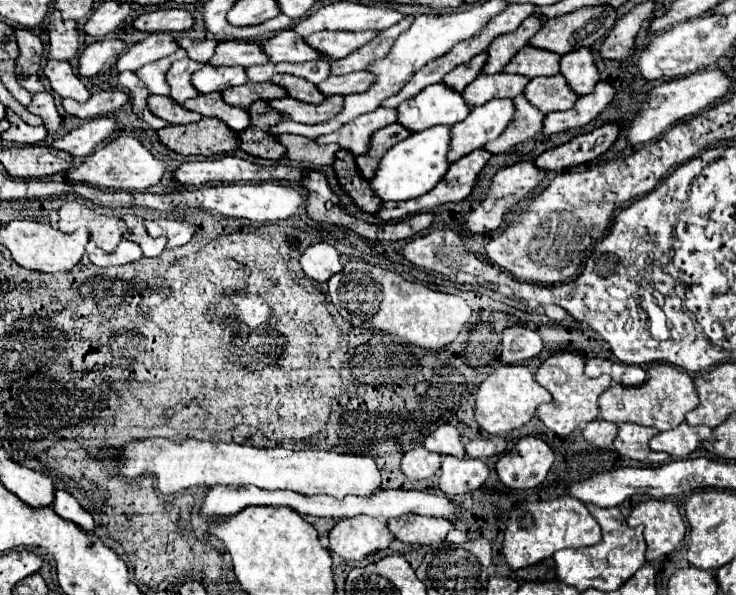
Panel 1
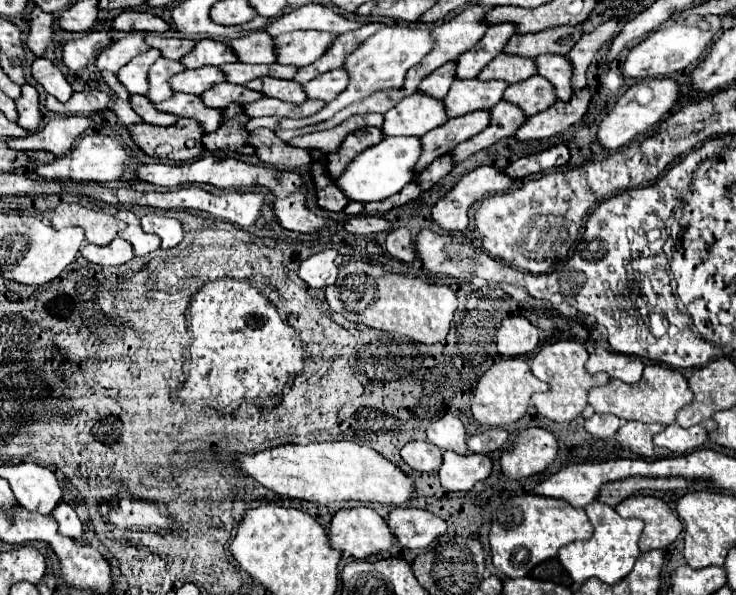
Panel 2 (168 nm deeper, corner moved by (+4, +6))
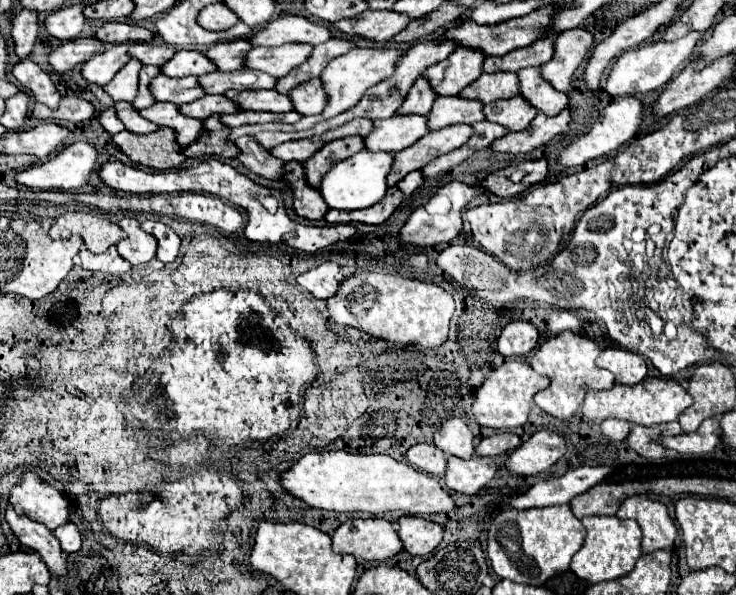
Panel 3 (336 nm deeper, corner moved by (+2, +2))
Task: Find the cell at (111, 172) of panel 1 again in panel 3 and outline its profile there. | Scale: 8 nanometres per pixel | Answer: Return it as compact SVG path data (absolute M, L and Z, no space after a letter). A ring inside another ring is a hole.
M77 141L77 143L71 143L71 145L67 145L65 149L61 149L53 159L43 161L41 165L31 165L31 167L19 171L13 179L15 179L19 185L31 187L31 189L35 189L35 191L47 191L47 189L73 191L73 189L79 189L79 187L87 185L91 173L99 169L97 157L99 157L99 153L97 153L97 149L95 149L91 143L87 143L87 141Z

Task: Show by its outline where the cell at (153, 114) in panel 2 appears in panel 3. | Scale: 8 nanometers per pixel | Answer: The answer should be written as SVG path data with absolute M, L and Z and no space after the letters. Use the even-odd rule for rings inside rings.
M117 101L115 109L117 109L119 119L125 123L127 131L133 131L133 133L139 133L139 135L147 135L147 133L153 133L153 131L159 129L155 123L149 123L149 119L143 119L139 115L139 111L135 107L131 107L129 101Z

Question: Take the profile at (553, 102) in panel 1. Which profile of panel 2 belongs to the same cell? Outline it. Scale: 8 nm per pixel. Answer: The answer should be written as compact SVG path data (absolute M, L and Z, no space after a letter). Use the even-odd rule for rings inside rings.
M533 75L525 79L525 83L509 85L503 93L503 101L517 105L525 117L531 117L551 107L557 101L557 97L553 95L549 81L541 79L541 75Z

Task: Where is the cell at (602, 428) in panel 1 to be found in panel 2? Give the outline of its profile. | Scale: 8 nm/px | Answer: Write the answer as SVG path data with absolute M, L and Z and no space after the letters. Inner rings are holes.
M593 415L591 419L585 421L585 429L593 437L599 437L599 439L613 437L617 433L619 425L621 425L621 419L613 417L613 415Z

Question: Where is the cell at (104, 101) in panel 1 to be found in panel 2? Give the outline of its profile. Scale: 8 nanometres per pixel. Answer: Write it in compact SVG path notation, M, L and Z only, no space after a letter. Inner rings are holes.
M91 89L91 91L73 93L67 103L59 103L57 99L53 99L49 95L45 99L45 107L47 107L47 111L59 113L59 115L83 115L83 113L95 113L95 111L107 109L109 101L111 99L107 93L103 93L99 89Z

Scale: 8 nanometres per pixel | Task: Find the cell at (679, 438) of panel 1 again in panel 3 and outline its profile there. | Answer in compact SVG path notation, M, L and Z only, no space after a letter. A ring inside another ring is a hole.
M705 419L695 433L681 433L675 437L665 437L663 447L695 455L695 453L709 453L719 443L719 423L715 419Z

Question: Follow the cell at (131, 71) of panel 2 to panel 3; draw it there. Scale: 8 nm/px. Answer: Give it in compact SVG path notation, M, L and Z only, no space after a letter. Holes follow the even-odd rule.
M131 59L127 63L127 67L123 67L107 85L105 91L109 91L109 95L115 101L131 101L135 99L135 89L139 89L139 71L143 69L143 65L137 59Z

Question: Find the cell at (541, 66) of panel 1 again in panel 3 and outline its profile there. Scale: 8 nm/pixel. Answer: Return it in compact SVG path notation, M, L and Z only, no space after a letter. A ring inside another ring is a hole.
M511 71L499 73L483 73L471 85L461 91L461 97L479 99L483 103L491 103L497 99L509 99L519 95L519 77Z

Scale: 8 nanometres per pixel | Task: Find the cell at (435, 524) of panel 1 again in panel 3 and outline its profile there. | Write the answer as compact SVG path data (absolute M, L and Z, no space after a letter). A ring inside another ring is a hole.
M401 517L399 521L399 539L411 555L429 555L443 539L443 527L423 519L423 517Z

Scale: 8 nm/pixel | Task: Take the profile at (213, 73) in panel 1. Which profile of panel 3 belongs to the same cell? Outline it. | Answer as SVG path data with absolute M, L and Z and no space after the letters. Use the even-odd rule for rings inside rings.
M159 75L157 79L151 81L151 93L159 101L169 101L175 105L191 103L191 101L207 95L203 91L203 87L199 87L199 77L195 77L195 75L183 77L183 79Z

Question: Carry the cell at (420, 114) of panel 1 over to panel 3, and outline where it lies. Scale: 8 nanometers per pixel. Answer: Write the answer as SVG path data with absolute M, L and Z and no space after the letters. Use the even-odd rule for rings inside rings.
M393 115L391 119L377 119L373 131L365 137L369 151L397 153L411 147L429 133L425 115Z

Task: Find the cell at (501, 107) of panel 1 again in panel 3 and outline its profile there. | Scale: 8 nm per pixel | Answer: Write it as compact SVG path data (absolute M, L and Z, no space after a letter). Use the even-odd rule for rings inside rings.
M451 125L439 131L427 133L423 139L419 139L419 143L395 153L393 169L387 175L387 185L389 187L395 185L407 173L423 169L431 159L461 147L463 143L467 143L469 137L471 137L471 125Z

